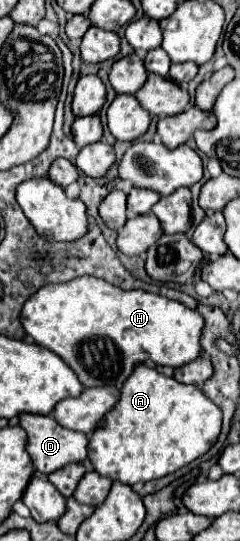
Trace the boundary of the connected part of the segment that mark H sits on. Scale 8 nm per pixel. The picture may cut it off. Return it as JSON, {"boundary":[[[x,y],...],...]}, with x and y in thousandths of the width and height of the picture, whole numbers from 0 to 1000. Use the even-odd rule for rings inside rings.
{"boundary":[[[333,510],[142,540],[92,569],[92,603],[150,636],[242,654],[350,713],[500,717],[575,669],[742,680],[825,662],[850,591],[733,555],[600,536],[500,536],[417,514]]]}

